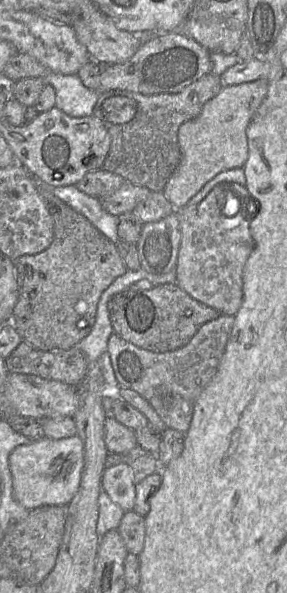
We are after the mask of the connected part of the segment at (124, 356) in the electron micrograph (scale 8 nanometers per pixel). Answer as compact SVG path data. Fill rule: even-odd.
M221 314L202 325L184 347L162 353L140 348L114 332L107 347L120 387L136 391L147 401L156 394L170 392L195 401L217 373L234 322L235 316Z

